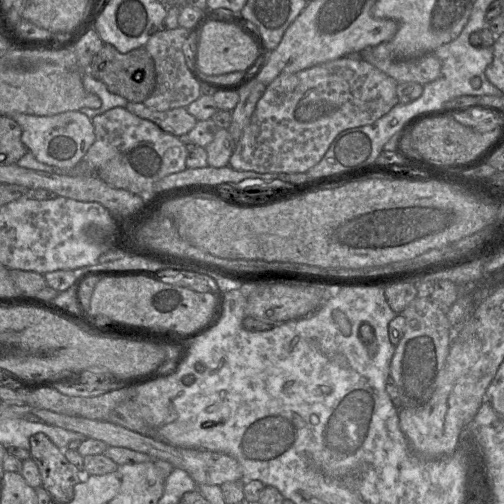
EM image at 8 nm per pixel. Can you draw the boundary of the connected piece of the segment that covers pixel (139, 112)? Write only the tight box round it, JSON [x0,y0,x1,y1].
[125,102,198,137]

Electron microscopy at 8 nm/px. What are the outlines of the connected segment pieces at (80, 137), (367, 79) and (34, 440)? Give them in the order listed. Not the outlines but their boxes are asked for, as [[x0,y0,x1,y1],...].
[[1,111,95,171],[229,57,398,173],[30,433,90,503]]

